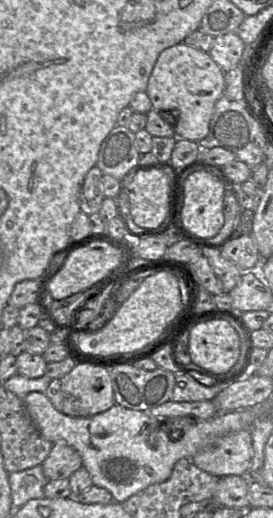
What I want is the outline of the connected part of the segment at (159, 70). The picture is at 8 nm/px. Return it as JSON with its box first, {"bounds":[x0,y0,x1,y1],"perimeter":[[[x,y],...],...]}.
{"bounds":[145,43,224,142],"perimeter":[[[180,43],[160,53],[145,92],[154,110],[166,111],[175,115],[174,132],[178,139],[200,142],[209,134],[214,106],[224,94],[224,74],[209,52]]]}

